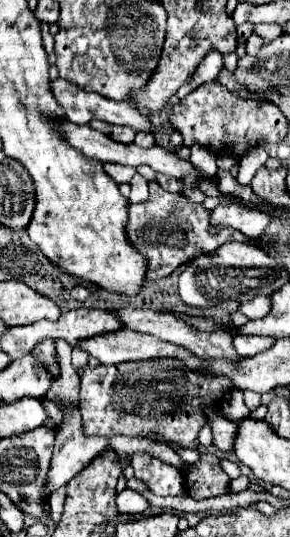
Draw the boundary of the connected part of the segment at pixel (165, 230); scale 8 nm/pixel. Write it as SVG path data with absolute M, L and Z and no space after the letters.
M151 181L151 197L141 205L129 207L127 239L147 257L147 279L161 279L171 275L179 265L191 261L199 253L211 253L227 241L247 239L241 231L227 225L211 225L211 211L199 203L187 201L181 193L169 193L161 189L157 181Z

